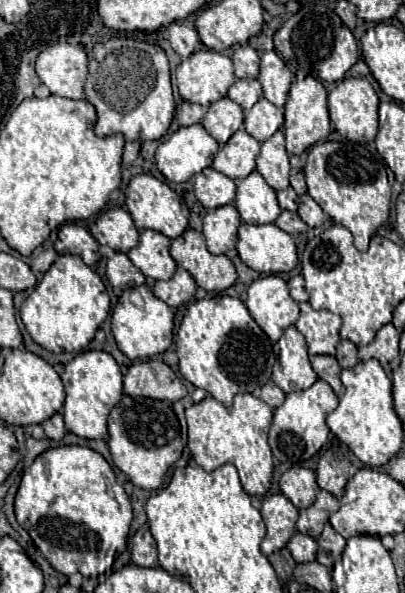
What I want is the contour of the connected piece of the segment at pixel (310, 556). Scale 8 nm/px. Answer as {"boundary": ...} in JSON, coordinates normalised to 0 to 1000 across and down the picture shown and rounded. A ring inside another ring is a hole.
{"boundary":[[[731,897],[711,914],[711,927],[731,948],[770,948],[770,944],[780,944],[785,917],[775,907]]]}

